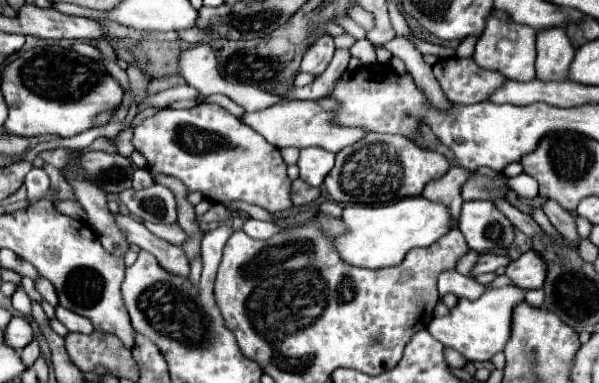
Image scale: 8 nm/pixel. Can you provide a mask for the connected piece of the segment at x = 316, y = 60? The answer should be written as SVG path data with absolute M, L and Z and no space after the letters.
M322 35L306 51L300 71L308 71L308 73L314 73L314 75L320 75L330 65L332 55L334 55L334 37L332 35Z

